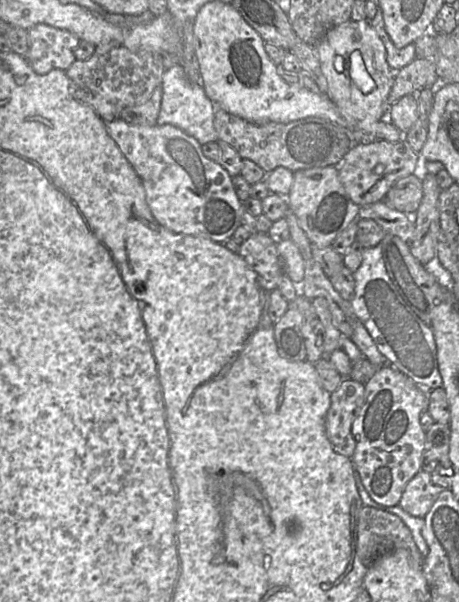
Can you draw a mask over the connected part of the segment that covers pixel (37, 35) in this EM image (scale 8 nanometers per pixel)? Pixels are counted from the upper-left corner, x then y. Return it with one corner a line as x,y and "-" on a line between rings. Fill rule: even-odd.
44,23
27,30
28,51
24,58
37,74
52,70
66,71
75,61
75,50
81,41
73,33

